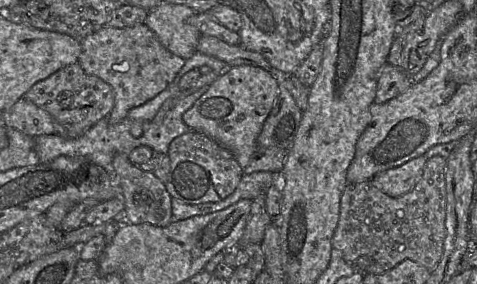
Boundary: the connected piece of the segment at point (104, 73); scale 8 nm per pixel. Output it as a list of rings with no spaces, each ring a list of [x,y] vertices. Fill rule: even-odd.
[[[144,24],[126,28],[104,26],[81,42],[78,63],[89,75],[105,81],[114,91],[114,107],[107,116],[111,123],[119,123],[132,108],[148,102],[174,80],[184,66],[183,58],[164,47]]]

